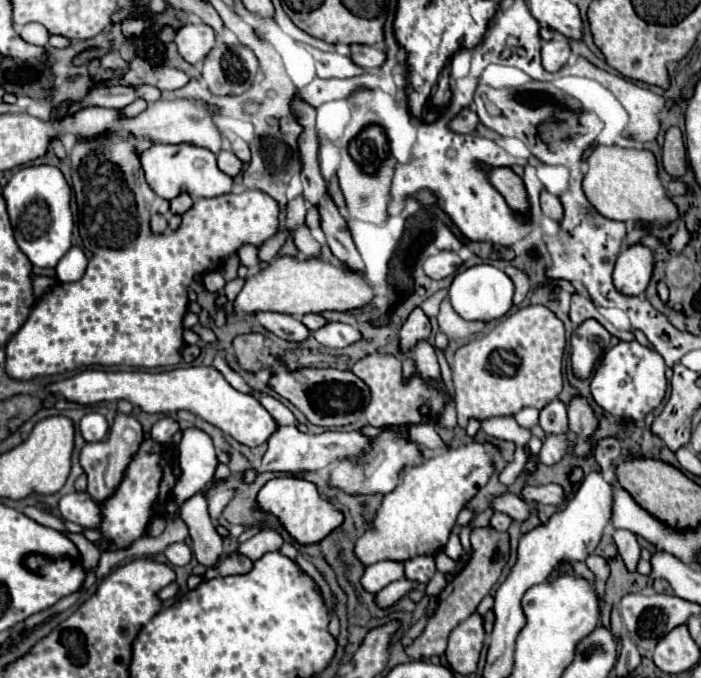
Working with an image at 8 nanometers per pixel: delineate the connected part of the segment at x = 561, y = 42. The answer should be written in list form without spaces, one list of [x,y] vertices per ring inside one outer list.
[[[554,38],[554,40],[548,40],[542,44],[542,66],[548,70],[548,72],[558,72],[568,56],[570,56],[570,44],[566,38]]]

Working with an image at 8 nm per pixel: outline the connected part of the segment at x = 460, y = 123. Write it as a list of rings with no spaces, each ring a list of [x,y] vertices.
[[[470,108],[460,110],[458,116],[454,116],[452,122],[448,124],[448,128],[458,134],[472,134],[476,130],[476,126],[478,126],[478,116]]]

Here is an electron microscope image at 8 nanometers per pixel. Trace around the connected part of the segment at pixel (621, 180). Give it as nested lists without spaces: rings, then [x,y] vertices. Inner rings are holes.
[[[616,144],[596,146],[588,156],[582,190],[594,210],[610,220],[638,220],[652,226],[668,226],[678,220],[678,208],[660,182],[658,164],[650,150],[622,148]]]

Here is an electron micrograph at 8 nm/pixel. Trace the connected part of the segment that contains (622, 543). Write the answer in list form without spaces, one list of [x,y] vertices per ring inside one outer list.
[[[614,530],[612,538],[616,542],[618,554],[622,556],[628,572],[636,572],[636,566],[640,562],[640,544],[636,536],[630,530]]]

